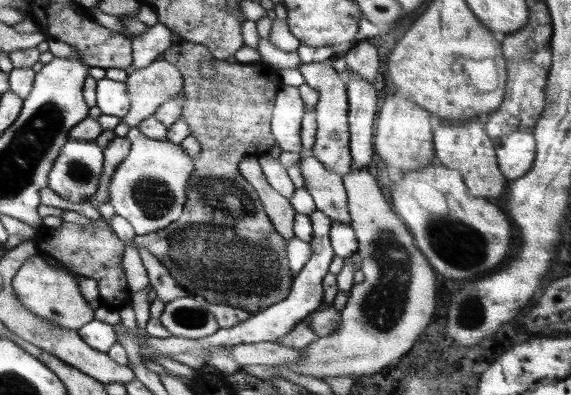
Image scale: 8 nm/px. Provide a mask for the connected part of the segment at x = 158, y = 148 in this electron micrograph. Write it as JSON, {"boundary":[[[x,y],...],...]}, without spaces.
{"boundary":[[[136,127],[130,128],[126,138],[131,143],[130,153],[120,163],[106,188],[116,214],[123,216],[138,236],[143,236],[162,230],[180,218],[187,202],[186,187],[194,173],[194,162],[180,145],[147,138]]]}

